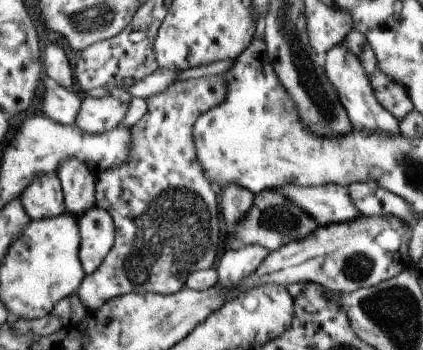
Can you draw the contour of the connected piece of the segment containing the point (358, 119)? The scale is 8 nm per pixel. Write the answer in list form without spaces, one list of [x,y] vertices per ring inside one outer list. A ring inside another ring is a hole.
[[[341,41],[336,46],[328,48],[326,52],[322,55],[322,66],[324,69],[326,79],[332,84],[336,96],[346,116],[348,117],[348,122],[353,130],[364,130],[364,132],[386,132],[386,134],[399,134],[398,130],[398,121],[395,118],[392,118],[388,114],[387,110],[384,110],[376,97],[373,95],[372,87],[370,86],[358,58],[348,52],[344,48],[344,42]]]

